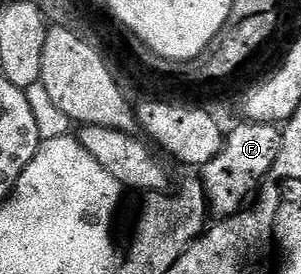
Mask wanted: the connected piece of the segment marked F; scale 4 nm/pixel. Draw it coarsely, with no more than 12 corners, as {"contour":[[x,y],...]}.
{"contour":[[248,121],[199,171],[215,221],[244,208],[280,153],[278,126]]}

